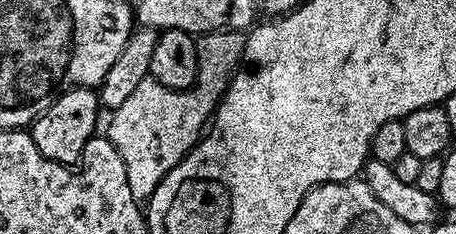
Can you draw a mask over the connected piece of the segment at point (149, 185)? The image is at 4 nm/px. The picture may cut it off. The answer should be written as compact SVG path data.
M240 31L203 34L202 44L198 49L200 66L196 72L196 84L192 88L183 91L171 89L158 83L149 75L142 83L138 83L134 95L130 95L130 99L126 99L126 103L122 103L122 107L118 107L111 114L112 122L108 125L106 136L114 143L118 155L122 155L122 163L126 163L126 179L130 183L130 195L134 195L136 201L147 202L158 187L158 183L162 183L165 175L196 146L202 136L202 130L209 124L212 114L216 112L216 104L228 90L228 83L233 73L237 72L241 64L245 40L245 34Z

